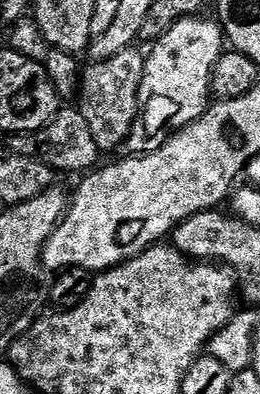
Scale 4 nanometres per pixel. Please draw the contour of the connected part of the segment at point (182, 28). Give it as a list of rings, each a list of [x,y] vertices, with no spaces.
[[[191,17],[188,19],[181,19],[178,23],[173,23],[169,29],[162,34],[158,40],[153,44],[154,47],[145,56],[144,71],[142,84],[139,87],[138,101],[140,104],[140,110],[138,115],[134,119],[134,124],[131,127],[130,135],[127,136],[124,151],[127,156],[133,157],[135,155],[151,155],[153,151],[159,151],[163,145],[170,140],[172,135],[175,135],[177,131],[182,131],[187,127],[189,123],[195,123],[198,118],[206,112],[207,107],[212,103],[212,92],[210,89],[210,77],[212,75],[212,69],[216,65],[216,61],[224,54],[224,32],[222,30],[222,24],[217,18],[211,17]]]

